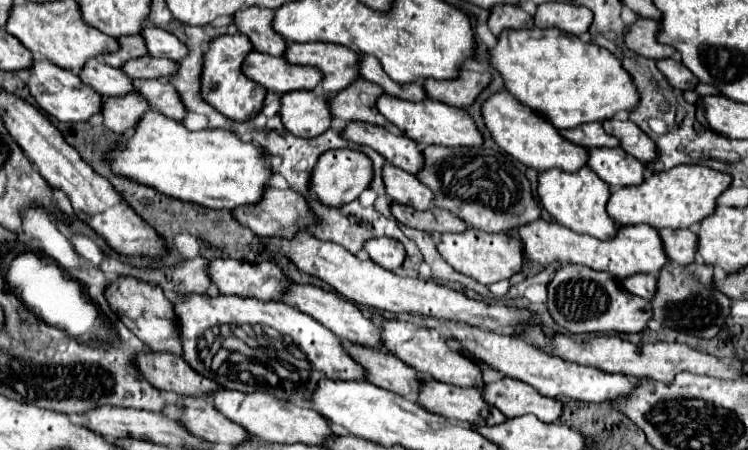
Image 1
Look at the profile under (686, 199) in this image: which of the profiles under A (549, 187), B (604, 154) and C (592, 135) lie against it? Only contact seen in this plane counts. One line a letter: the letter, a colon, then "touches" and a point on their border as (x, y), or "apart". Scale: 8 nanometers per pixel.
A: touches (606, 210)
B: touches (631, 185)
C: apart

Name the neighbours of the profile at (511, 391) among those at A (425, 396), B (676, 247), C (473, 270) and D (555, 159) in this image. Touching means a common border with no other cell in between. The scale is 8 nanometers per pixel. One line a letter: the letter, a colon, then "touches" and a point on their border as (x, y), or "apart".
A: touches (493, 405)
B: apart
C: apart
D: apart

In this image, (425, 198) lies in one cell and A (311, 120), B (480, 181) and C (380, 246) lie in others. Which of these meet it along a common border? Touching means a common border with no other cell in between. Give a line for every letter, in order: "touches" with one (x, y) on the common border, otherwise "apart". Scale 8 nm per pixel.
A: apart
B: touches (428, 188)
C: apart

